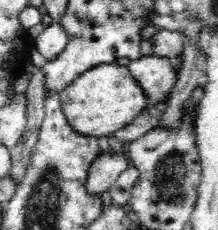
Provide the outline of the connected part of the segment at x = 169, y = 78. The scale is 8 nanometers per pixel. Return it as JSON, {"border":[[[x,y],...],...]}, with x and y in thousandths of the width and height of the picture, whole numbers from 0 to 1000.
{"border":[[[693,235],[606,265],[583,291],[679,422],[679,465],[771,435],[812,352],[812,313],[780,257]]]}

